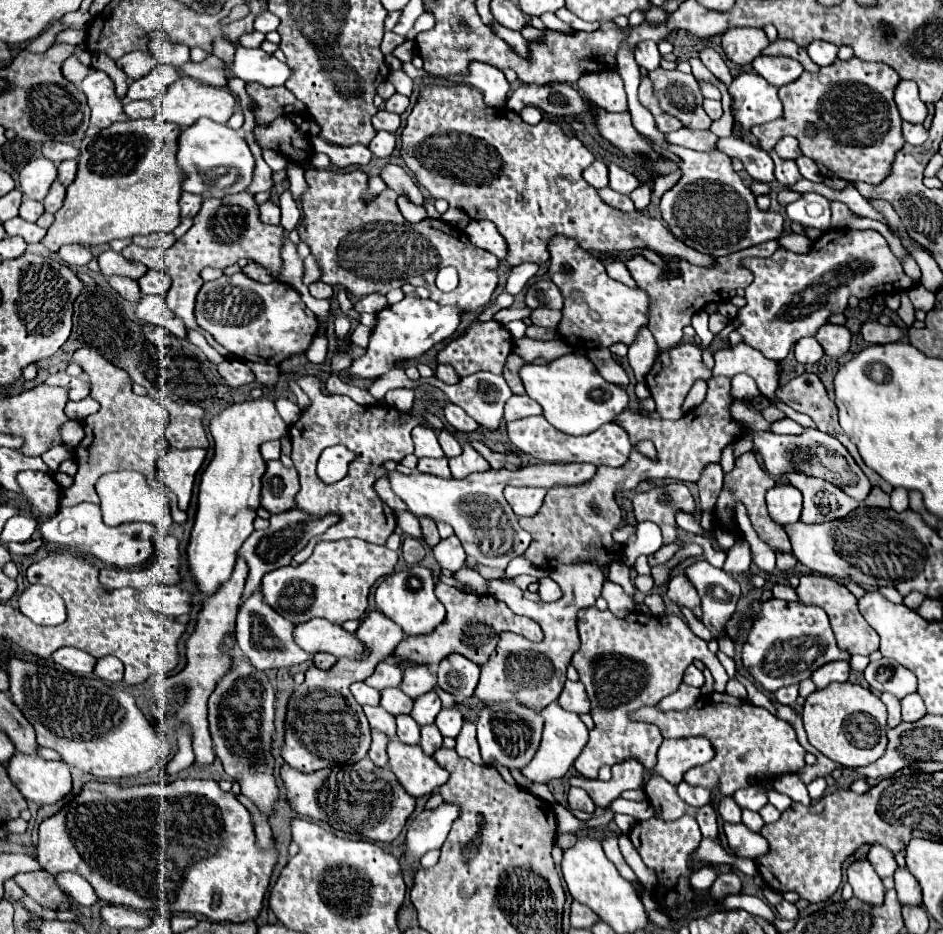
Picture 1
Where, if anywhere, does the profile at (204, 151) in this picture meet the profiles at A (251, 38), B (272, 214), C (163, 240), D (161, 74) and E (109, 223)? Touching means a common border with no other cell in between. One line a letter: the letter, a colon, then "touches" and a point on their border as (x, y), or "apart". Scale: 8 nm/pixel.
A: apart
B: apart
C: apart
D: apart
E: touches (177, 161)

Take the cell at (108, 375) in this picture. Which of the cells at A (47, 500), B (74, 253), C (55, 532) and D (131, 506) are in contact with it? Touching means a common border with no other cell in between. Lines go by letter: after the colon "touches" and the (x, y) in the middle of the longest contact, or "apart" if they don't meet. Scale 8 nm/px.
A: touches (59, 498)
B: apart
C: touches (80, 502)
D: touches (123, 470)

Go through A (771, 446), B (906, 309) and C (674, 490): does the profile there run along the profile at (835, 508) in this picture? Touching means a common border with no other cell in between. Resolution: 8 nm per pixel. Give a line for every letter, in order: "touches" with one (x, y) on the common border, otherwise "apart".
A: touches (827, 480)
B: apart
C: apart

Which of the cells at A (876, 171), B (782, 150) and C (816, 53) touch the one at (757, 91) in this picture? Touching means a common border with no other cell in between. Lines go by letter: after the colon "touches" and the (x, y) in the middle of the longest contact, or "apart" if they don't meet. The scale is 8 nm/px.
A: touches (775, 118)
B: apart
C: apart

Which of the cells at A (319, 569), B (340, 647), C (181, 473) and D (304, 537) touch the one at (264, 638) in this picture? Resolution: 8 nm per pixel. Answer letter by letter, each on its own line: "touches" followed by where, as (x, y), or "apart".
A: touches (275, 610)
B: touches (298, 644)
C: apart
D: touches (251, 594)

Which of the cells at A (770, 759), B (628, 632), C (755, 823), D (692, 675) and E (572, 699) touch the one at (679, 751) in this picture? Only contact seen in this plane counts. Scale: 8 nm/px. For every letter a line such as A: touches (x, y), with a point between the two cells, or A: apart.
A: touches (695, 736)
B: touches (656, 756)
C: apart
D: apart
E: apart

